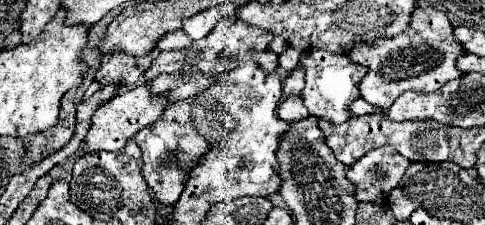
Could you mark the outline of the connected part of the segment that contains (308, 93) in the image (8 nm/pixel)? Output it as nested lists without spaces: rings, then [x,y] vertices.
[[[307,51],[301,55],[301,63],[307,69],[305,77],[305,89],[301,93],[307,109],[311,115],[329,121],[331,125],[341,125],[349,121],[351,113],[351,103],[361,99],[359,93],[359,81],[367,73],[367,67],[351,61],[347,55],[337,55],[329,51]]]

